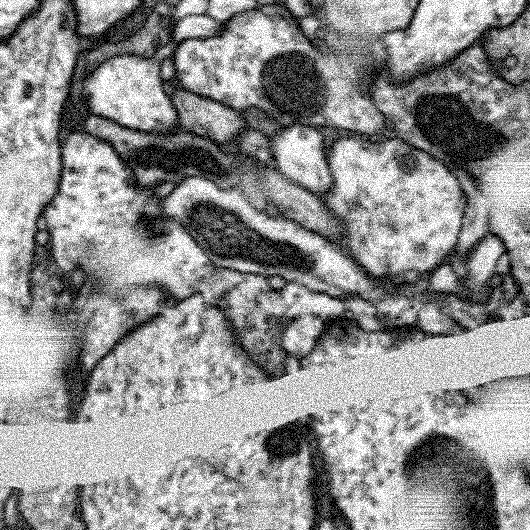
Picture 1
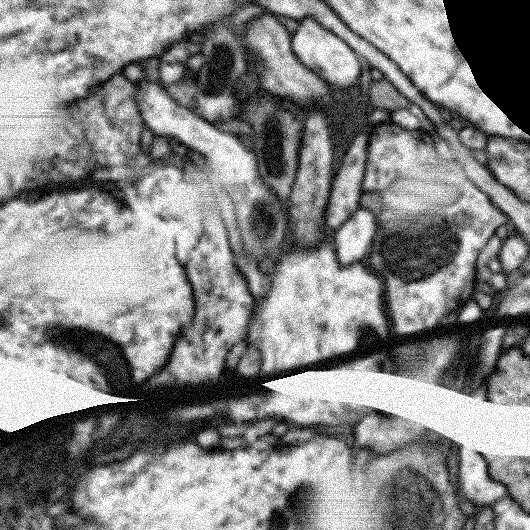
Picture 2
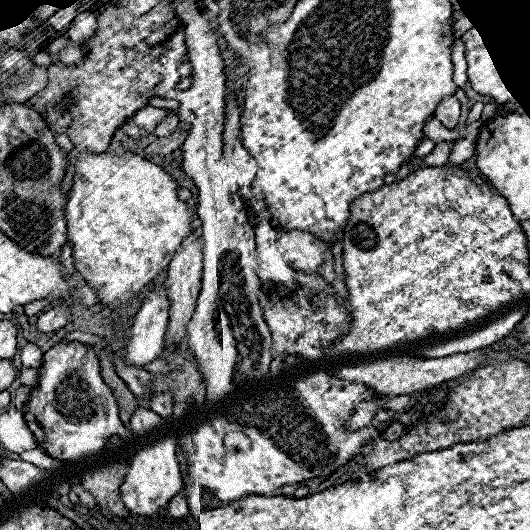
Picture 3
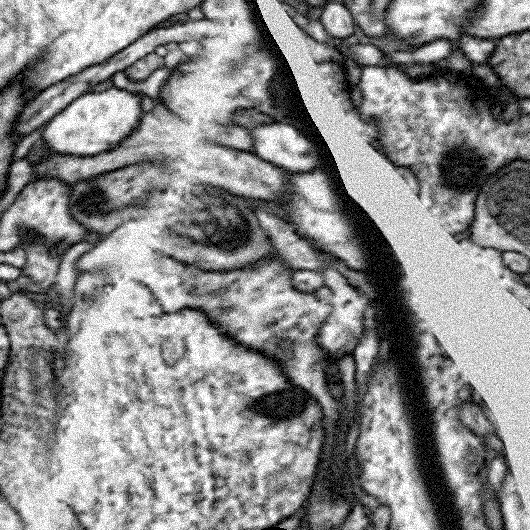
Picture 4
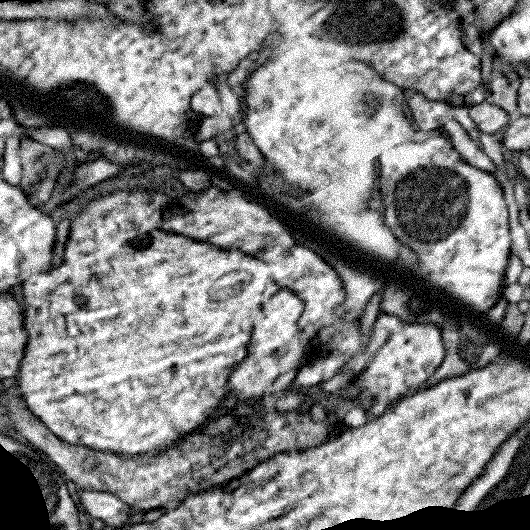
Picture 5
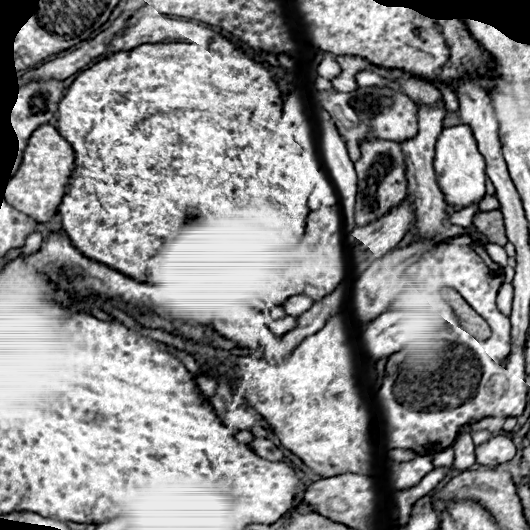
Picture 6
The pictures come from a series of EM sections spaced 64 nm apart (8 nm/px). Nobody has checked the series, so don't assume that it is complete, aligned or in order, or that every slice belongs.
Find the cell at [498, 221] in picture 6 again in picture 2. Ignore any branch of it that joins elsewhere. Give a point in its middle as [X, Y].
[386, 96]

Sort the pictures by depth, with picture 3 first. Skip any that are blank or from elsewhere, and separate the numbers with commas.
3, 1, 5, 4, 6, 2

